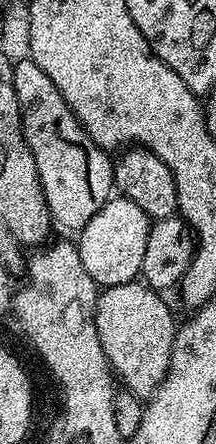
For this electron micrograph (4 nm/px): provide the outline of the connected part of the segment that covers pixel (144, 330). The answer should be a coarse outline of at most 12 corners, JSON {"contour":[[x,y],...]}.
{"contour":[[140,281],[105,288],[94,320],[115,376],[157,391],[177,326]]}

